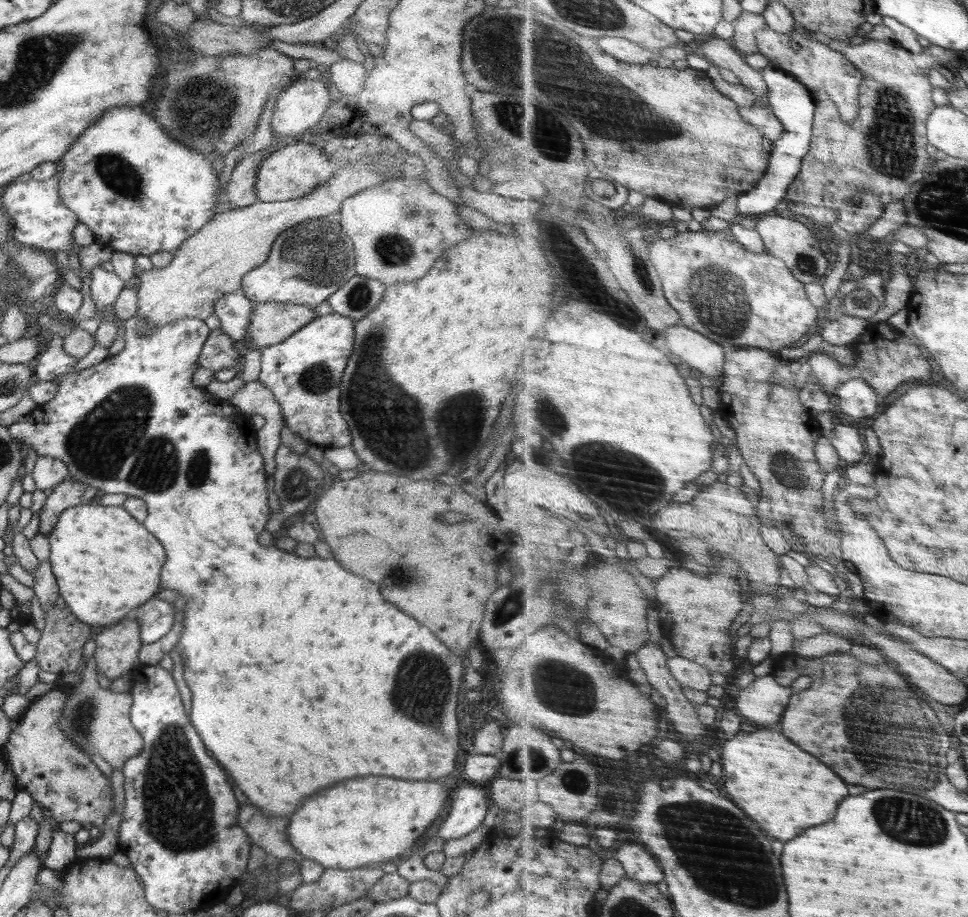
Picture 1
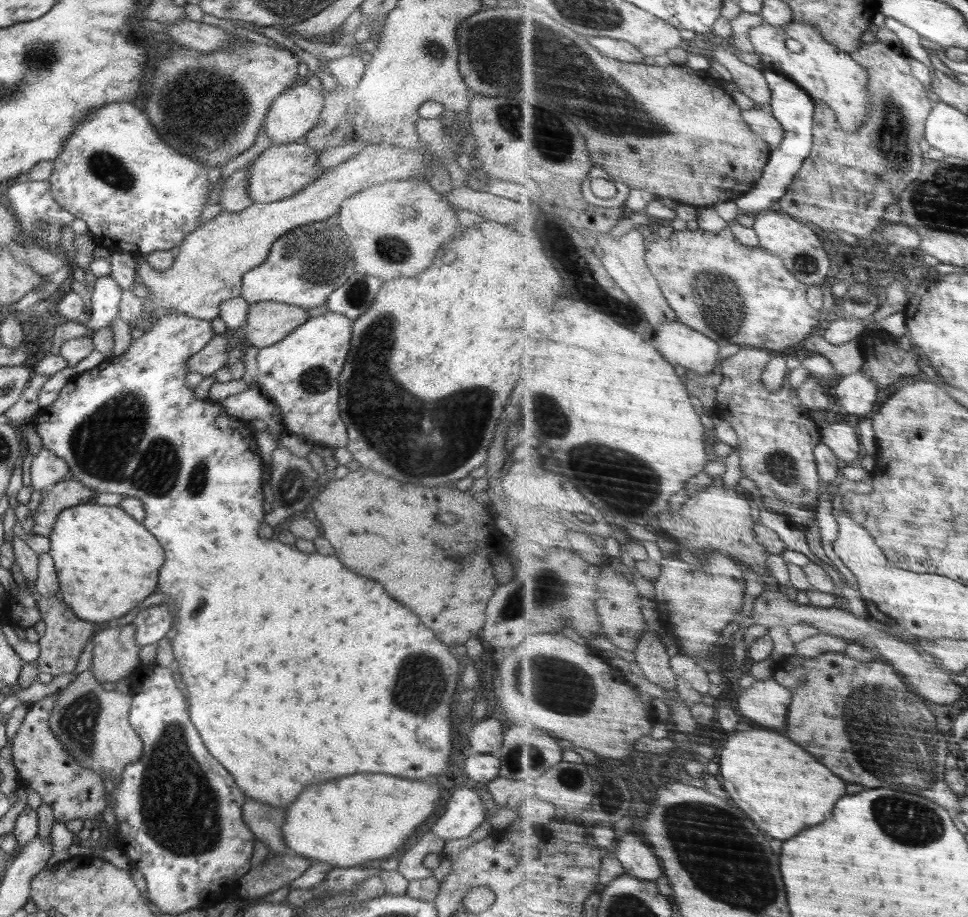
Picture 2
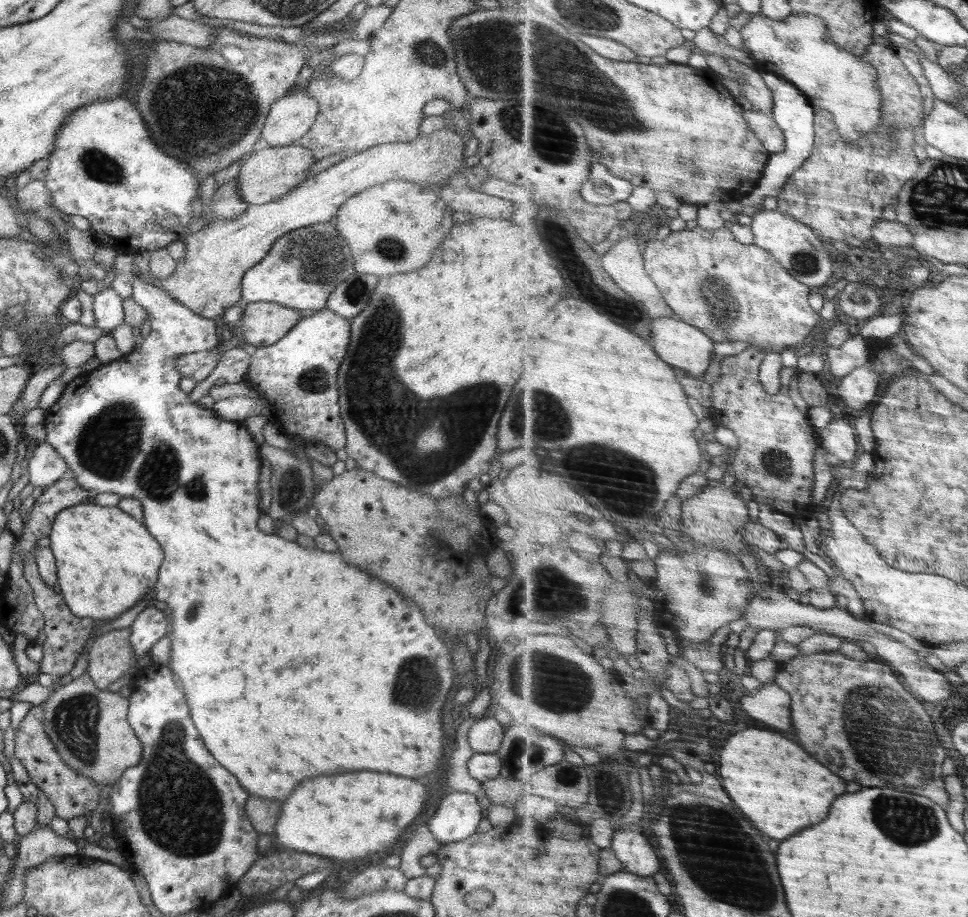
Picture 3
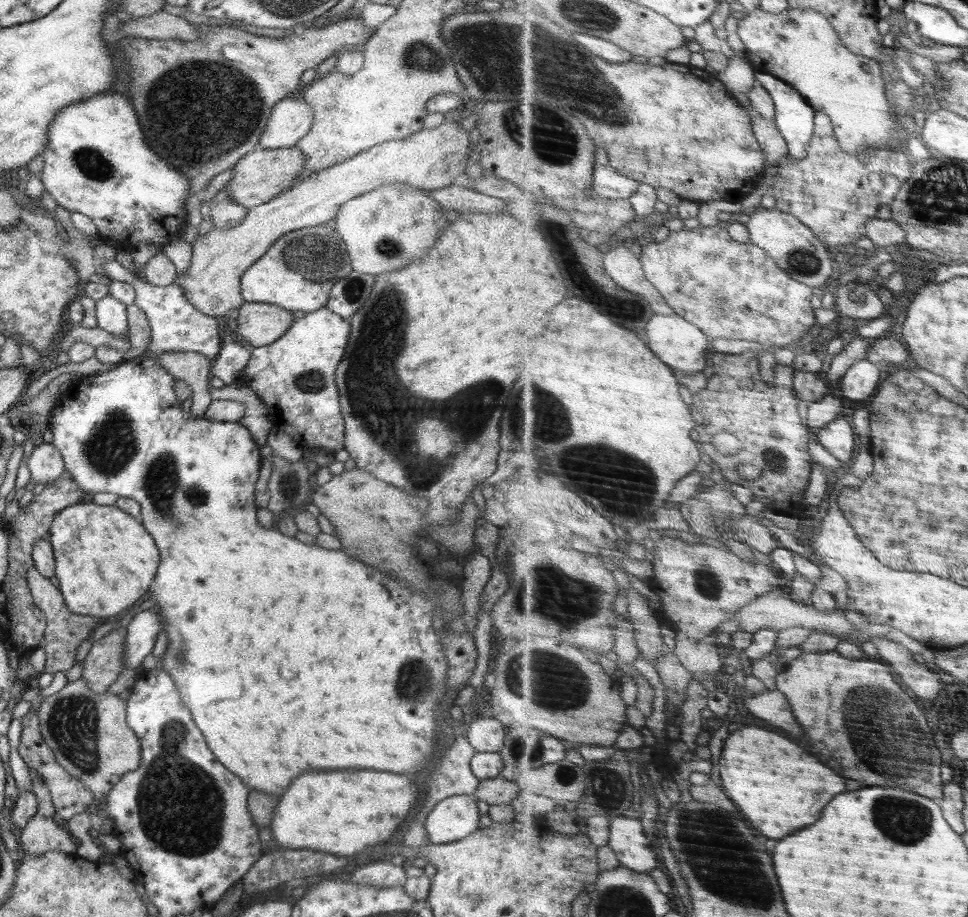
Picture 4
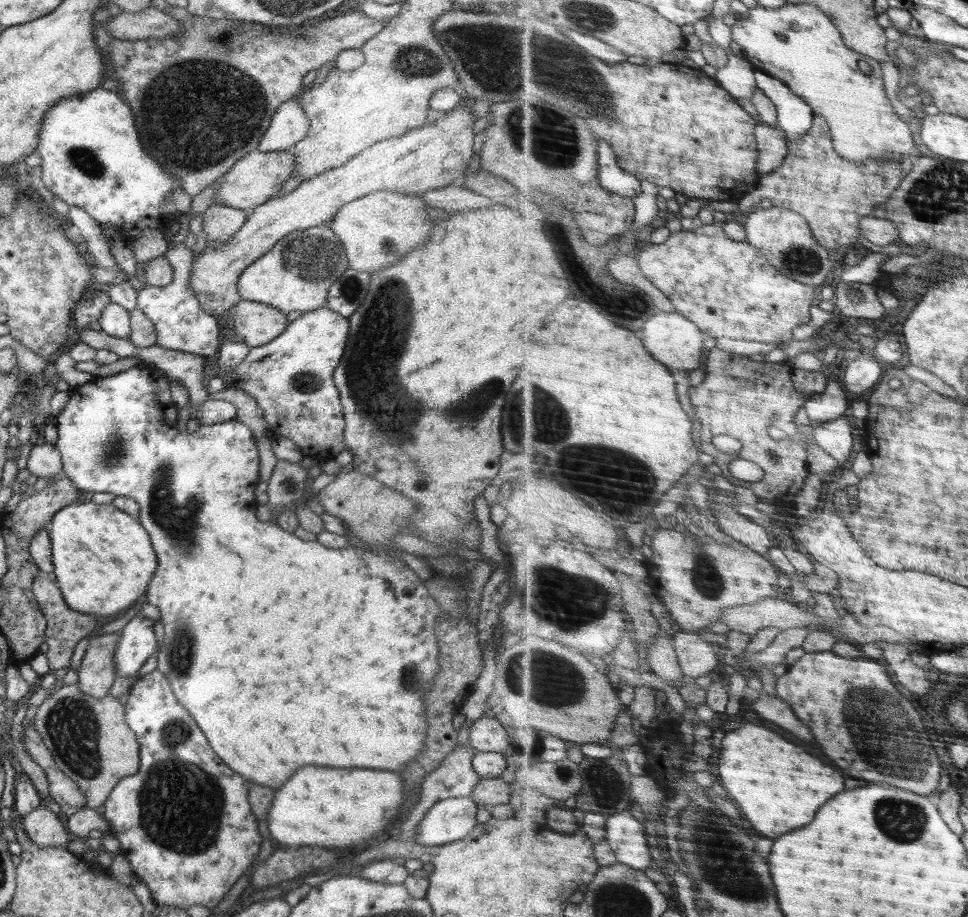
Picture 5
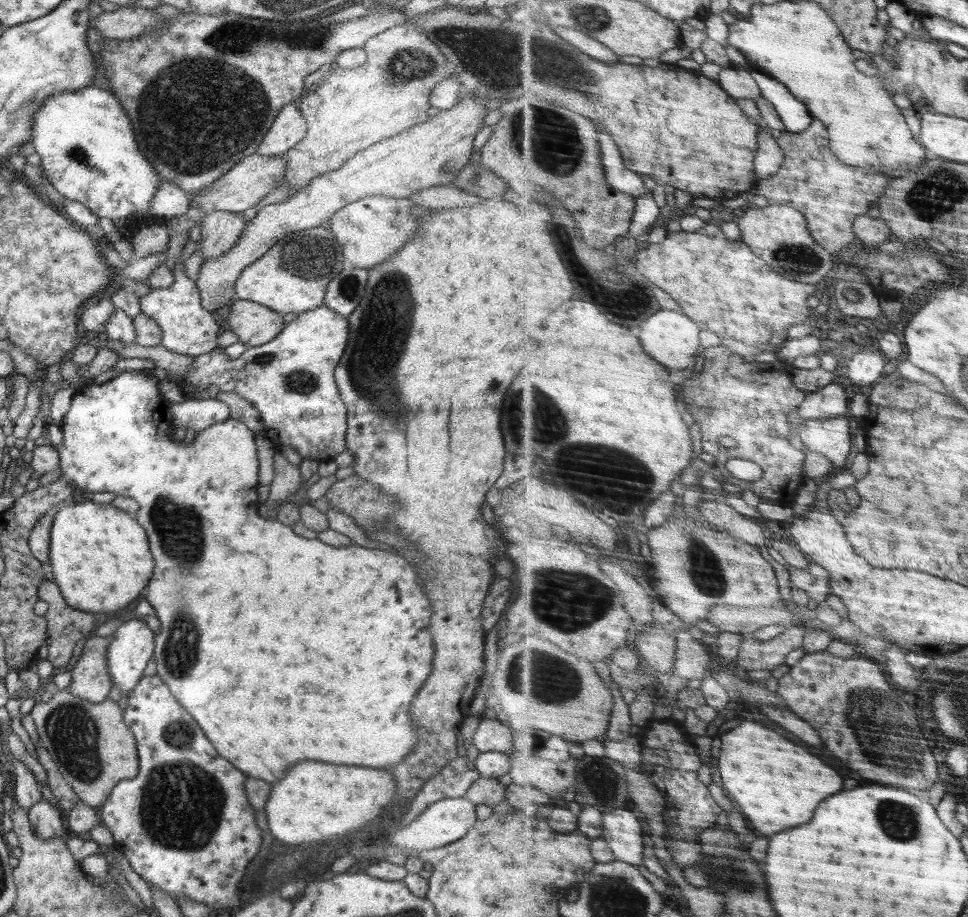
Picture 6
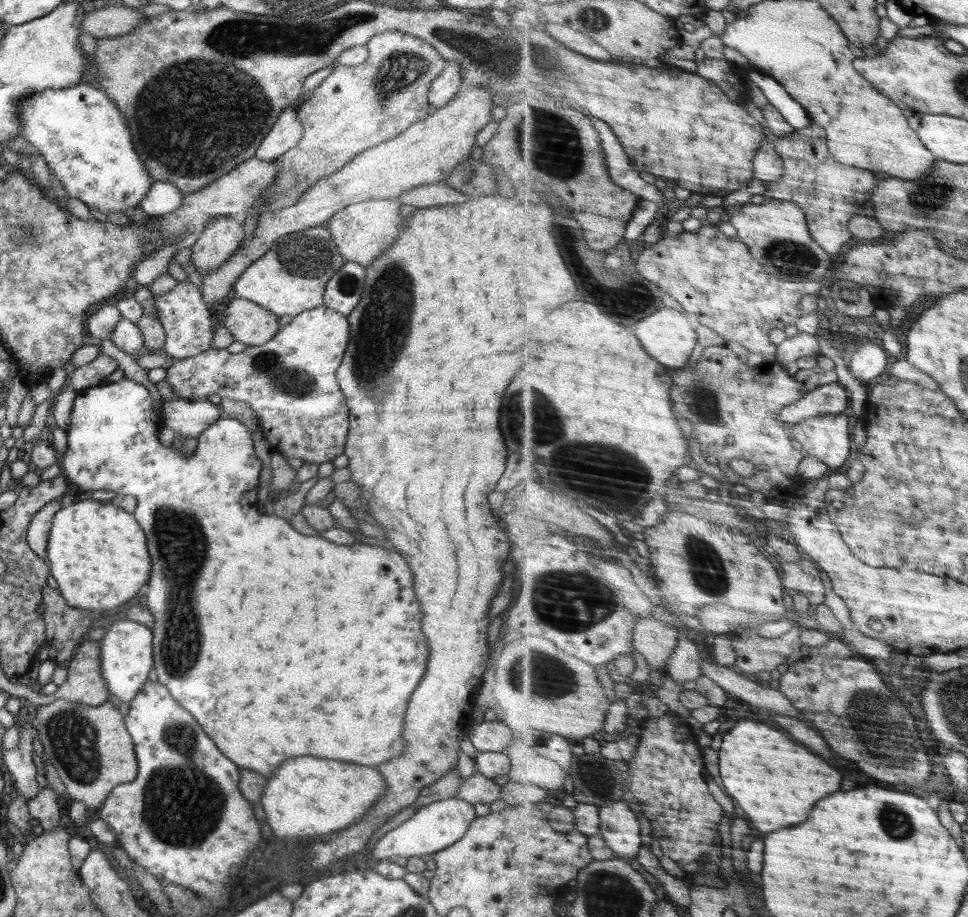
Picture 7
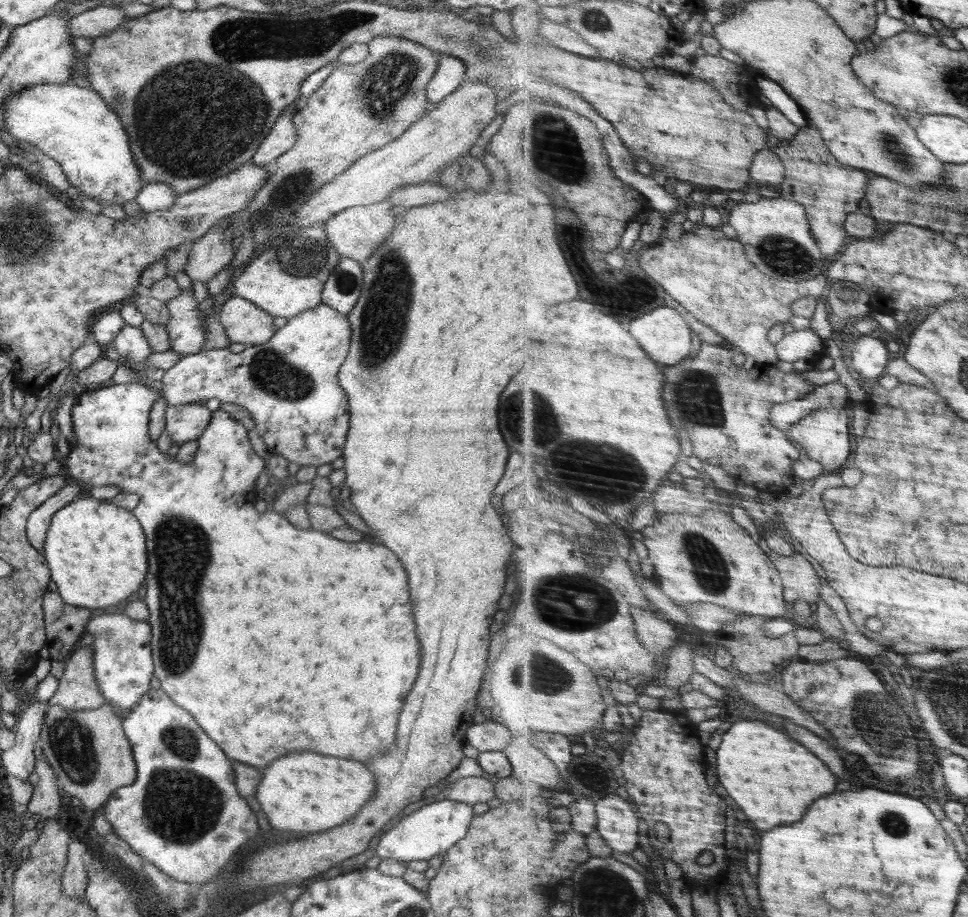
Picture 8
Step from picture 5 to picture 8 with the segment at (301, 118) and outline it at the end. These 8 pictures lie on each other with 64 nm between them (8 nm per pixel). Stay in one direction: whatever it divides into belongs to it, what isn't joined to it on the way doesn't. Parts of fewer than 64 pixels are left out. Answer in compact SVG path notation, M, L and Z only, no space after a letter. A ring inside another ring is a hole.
M292 109L284 111L260 143L251 162L260 166L270 165L281 154L288 152L296 142L297 130L292 120Z

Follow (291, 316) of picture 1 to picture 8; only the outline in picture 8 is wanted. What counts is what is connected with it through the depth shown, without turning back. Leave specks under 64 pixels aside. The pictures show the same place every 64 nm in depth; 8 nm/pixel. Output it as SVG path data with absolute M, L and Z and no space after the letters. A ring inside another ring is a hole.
M240 296L228 298L215 315L231 343L258 346L268 342L276 330L272 316Z

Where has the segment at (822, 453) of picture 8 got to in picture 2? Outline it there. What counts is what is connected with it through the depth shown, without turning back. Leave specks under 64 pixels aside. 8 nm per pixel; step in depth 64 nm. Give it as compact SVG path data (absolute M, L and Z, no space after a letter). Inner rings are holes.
M830 421L830 425L823 429L823 442L831 448L838 458L849 464L858 460L862 454L858 430L848 422Z

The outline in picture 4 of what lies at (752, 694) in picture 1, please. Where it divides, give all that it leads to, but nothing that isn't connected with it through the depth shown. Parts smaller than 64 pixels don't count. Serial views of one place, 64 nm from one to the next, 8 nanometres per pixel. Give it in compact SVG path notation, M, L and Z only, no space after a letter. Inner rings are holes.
M767 689L759 695L751 695L744 700L749 711L765 721L774 722L780 728L786 728L788 732L794 732L797 736L806 736L803 726L795 715L790 699L780 689Z

